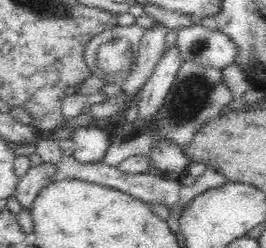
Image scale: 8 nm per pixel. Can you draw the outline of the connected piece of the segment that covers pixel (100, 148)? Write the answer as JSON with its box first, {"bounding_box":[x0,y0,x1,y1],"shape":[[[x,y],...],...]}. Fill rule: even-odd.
{"bounding_box":[71,124,110,163],"shape":[[[94,124],[74,130],[71,139],[75,144],[73,157],[83,163],[102,163],[102,158],[110,146],[110,133]]]}

